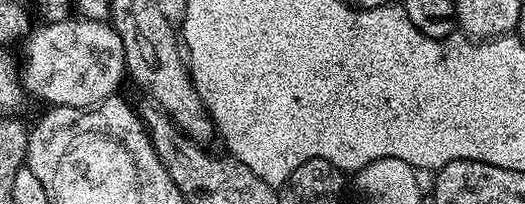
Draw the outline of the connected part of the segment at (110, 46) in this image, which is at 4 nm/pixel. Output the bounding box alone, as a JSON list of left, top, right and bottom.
[22,16,126,108]

